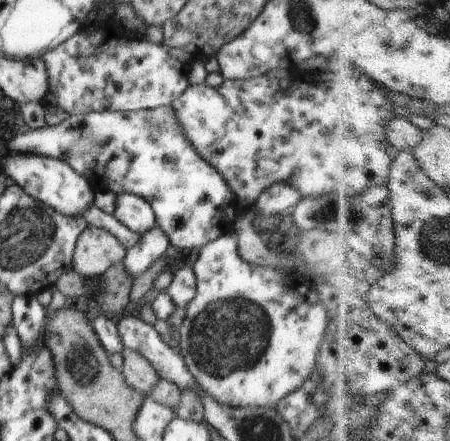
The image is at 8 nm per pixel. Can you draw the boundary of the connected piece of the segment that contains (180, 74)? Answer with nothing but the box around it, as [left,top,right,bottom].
[41,27,189,115]

